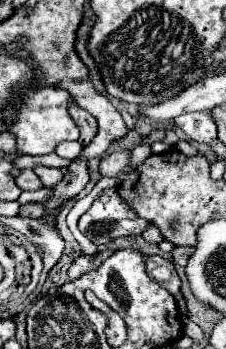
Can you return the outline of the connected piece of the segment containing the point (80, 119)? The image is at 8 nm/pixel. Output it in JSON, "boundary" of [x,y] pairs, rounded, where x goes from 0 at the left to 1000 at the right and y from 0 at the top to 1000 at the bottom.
{"boundary":[[[332,292],[305,298],[305,327],[314,327],[314,338],[332,344],[332,355],[341,355],[350,372],[358,372],[350,407],[358,407],[367,418],[385,418],[385,413],[403,407],[403,395],[429,384],[429,344],[420,344],[385,315],[350,309]]]}

